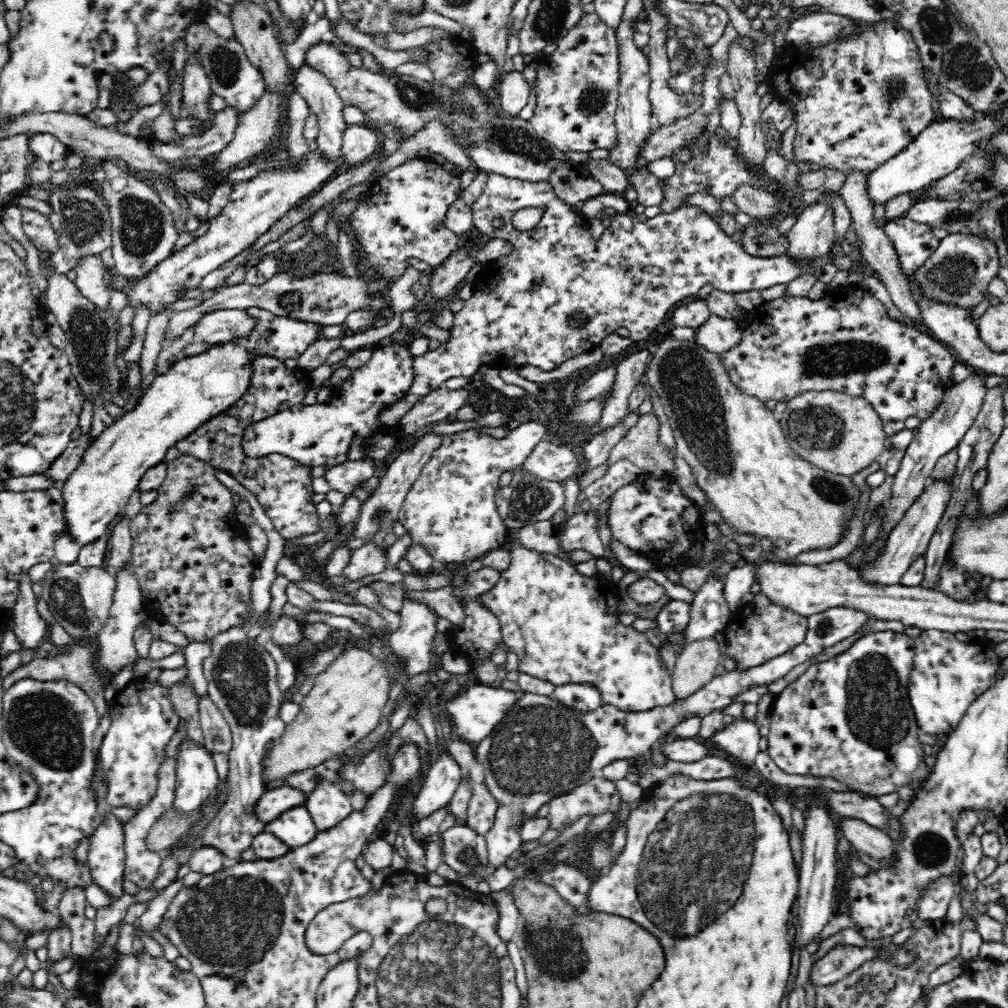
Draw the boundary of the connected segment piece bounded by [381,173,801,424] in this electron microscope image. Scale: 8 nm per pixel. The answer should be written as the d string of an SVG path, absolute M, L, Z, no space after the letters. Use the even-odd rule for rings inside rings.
M490 173L487 183L484 186L482 196L471 206L473 212L473 224L478 231L487 234L491 238L503 238L508 240L512 244L512 252L508 252L506 256L499 257L498 260L492 260L490 264L482 265L482 270L478 272L478 276L473 281L473 294L469 300L464 302L464 308L454 314L453 326L449 330L450 339L441 344L439 347L436 347L433 351L427 351L424 355L419 357L413 357L413 367L416 371L416 378L414 381L414 388L408 396L408 400L404 404L398 404L394 408L390 408L387 411L383 412L381 416L381 421L386 424L392 424L396 422L400 416L405 414L408 409L412 409L413 405L420 399L422 396L428 394L436 388L444 386L444 381L452 376L467 376L470 377L478 369L480 365L485 364L490 366L490 368L496 368L496 370L502 370L502 368L518 368L524 366L525 364L532 364L532 366L537 366L540 370L554 370L556 366L566 362L568 358L572 358L577 354L582 354L583 352L588 352L588 350L594 350L600 346L600 342L604 340L608 335L615 333L618 328L626 327L630 331L630 338L633 341L645 340L658 325L662 324L666 314L669 314L670 308L674 305L680 305L682 302L688 300L689 297L696 296L701 287L710 283L714 285L714 288L718 291L736 293L736 292L749 292L750 290L764 290L774 285L778 284L787 284L792 280L796 279L797 276L801 275L801 268L797 264L793 264L789 257L785 254L780 254L777 256L762 257L754 256L746 252L745 248L741 245L740 242L733 241L731 236L726 235L716 220L712 218L712 215L706 213L702 208L692 206L688 204L688 195L690 194L681 194L680 204L674 208L674 210L669 213L660 213L653 218L644 220L644 222L639 222L627 214L616 214L614 218L611 219L610 225L603 232L603 235L600 239L595 241L592 238L592 235L588 232L589 224L592 224L592 220L588 216L584 215L584 212L581 211L581 205L577 206L576 204L566 204L556 197L554 197L554 191L552 183L549 179L546 180L522 180L517 178L508 178L502 174ZM537 207L542 209L543 215L540 220L536 223L536 226L528 228L528 230L520 230L516 228L513 223L513 216L522 210L523 208ZM496 217L503 218L505 225L501 229L495 229L492 227L492 220ZM574 314L582 314L584 316L584 322L580 326L572 326L572 318Z

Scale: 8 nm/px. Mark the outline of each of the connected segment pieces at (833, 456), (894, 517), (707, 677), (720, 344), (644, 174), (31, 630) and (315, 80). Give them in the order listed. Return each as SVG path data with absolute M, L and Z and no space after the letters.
M802 392L802 394L789 401L788 408L781 414L779 423L782 425L782 432L788 444L798 456L810 462L816 468L835 475L850 477L852 474L862 472L864 468L880 456L880 452L887 446L887 435L882 429L884 422L878 416L878 413L864 398L854 397L844 392Z
M986 373L971 374L964 381L955 383L948 389L943 396L944 404L923 420L918 433L913 436L911 443L903 450L901 465L897 473L893 475L892 511L887 512L887 523L883 526L886 534L904 516L908 507L914 502L914 498L922 494L922 490L930 482L932 470L938 459L947 452L956 450L968 429L974 424L987 394L987 389L983 385L983 378L986 375Z
M714 637L688 645L676 659L672 684L678 699L687 699L710 682L720 666L722 648Z
M713 315L696 331L698 344L718 354L724 354L737 347L744 334L744 328L739 326L736 320L722 320Z
M639 161L637 166L627 171L629 186L637 192L637 202L642 206L659 206L662 191L658 178L652 174L648 163Z
M29 575L17 576L20 581L20 594L16 606L14 606L13 631L23 643L23 648L38 646L48 634L48 625L36 611L36 597L32 592L32 584Z
M308 56L304 60L304 64L295 70L294 78L291 85L297 88L297 92L306 100L310 113L316 114L318 120L318 136L317 144L320 150L323 150L328 156L330 154L338 154L338 150L342 146L342 132L344 132L344 106L345 102L337 93L336 87L331 80L314 65L308 63Z

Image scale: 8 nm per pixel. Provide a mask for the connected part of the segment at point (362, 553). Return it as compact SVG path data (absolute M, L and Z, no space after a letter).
M375 544L352 549L348 564L342 572L342 577L348 582L362 580L366 576L380 574L386 566L386 550L381 550Z

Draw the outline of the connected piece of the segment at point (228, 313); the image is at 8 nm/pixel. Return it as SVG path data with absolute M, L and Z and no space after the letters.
M222 309L206 312L194 324L194 340L216 344L246 335L255 319L242 309Z

